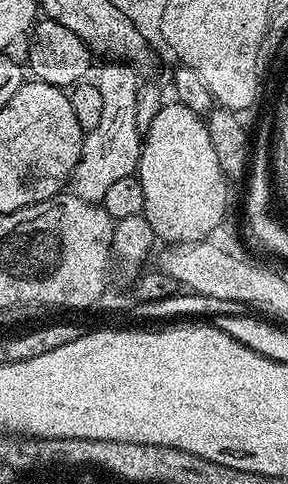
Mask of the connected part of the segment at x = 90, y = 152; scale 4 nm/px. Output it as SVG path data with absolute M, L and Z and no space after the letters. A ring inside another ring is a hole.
M112 60L104 64L100 75L95 75L96 87L102 92L102 121L85 133L80 159L70 179L71 193L87 202L103 203L106 188L117 180L133 177L140 169L142 132L138 128L138 77L135 73L131 65Z

